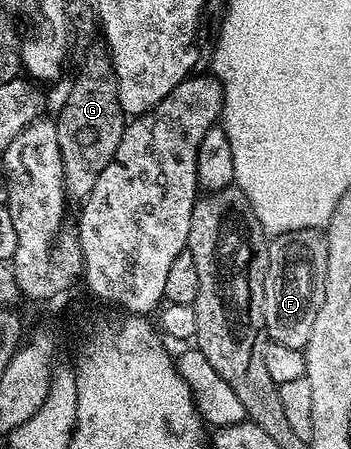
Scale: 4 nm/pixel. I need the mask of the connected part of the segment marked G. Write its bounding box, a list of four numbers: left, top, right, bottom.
[55,42,127,200]

